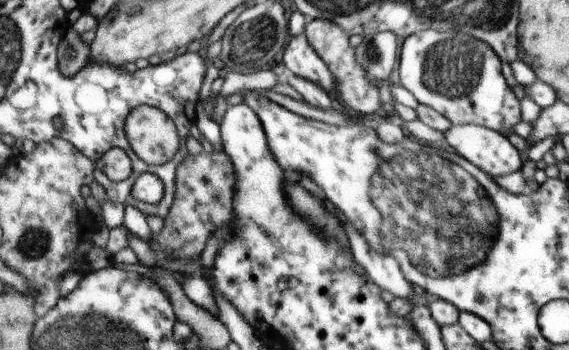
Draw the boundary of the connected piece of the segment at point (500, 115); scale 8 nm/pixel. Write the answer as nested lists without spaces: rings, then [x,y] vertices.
[[[431,28],[424,29],[403,39],[396,81],[412,93],[419,104],[429,106],[452,125],[475,124],[510,135],[511,127],[519,121],[519,101],[501,77],[501,63],[497,56],[486,42],[460,30],[440,32]]]

